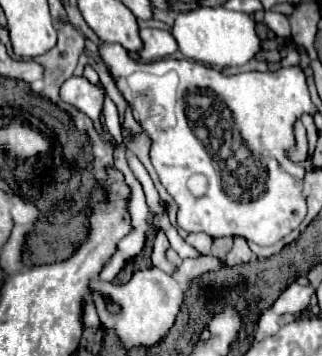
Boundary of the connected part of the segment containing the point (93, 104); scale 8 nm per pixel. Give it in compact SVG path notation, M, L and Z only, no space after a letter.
M71 76L61 86L61 98L65 102L73 104L75 108L79 108L81 112L85 112L89 118L93 118L97 130L101 132L99 112L103 108L103 100L105 100L105 88L101 82L93 84L85 76Z

